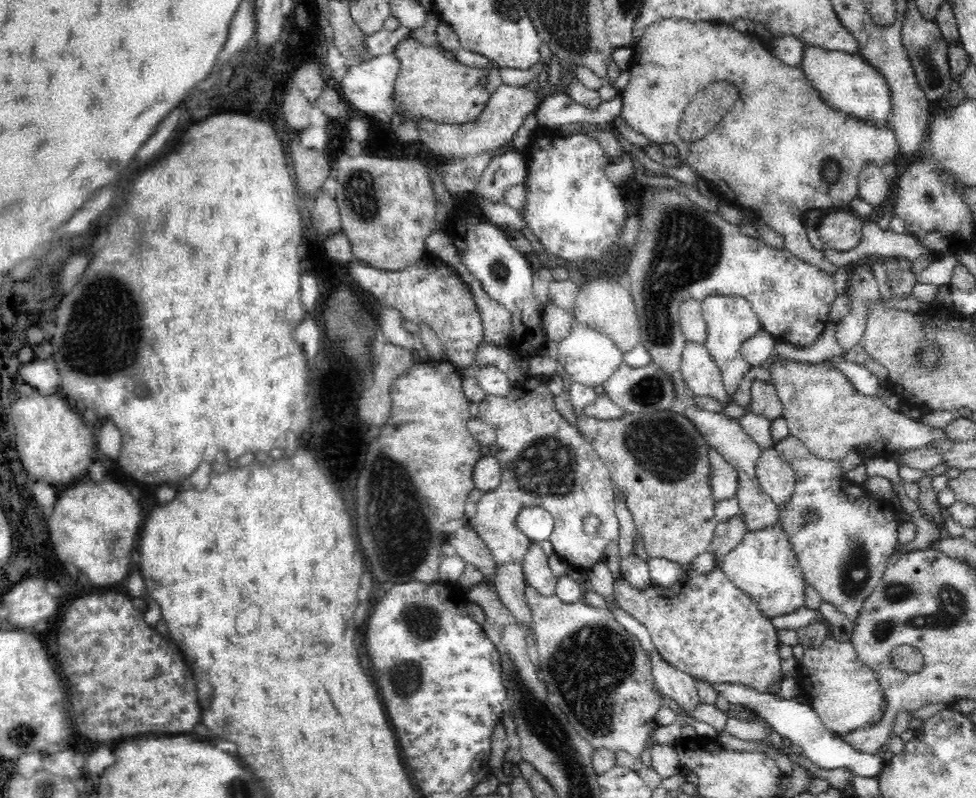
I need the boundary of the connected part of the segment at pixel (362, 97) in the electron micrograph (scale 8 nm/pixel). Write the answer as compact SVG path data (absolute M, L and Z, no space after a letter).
M394 50L388 54L380 54L374 60L368 60L364 64L352 64L348 68L348 74L344 76L344 80L340 82L340 88L344 92L344 98L356 108L360 110L360 114L370 114L376 120L392 120L392 116L396 114L392 108L392 94L396 92L396 78L400 72L400 60L396 58Z

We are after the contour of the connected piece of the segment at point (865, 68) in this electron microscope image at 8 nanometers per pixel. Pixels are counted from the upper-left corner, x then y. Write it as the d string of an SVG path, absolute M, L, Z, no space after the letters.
M804 44L802 70L806 72L812 86L820 92L820 98L828 102L832 108L846 112L848 116L854 116L858 120L866 120L880 128L890 126L892 90L888 88L888 80L884 78L884 74L872 64L868 64L862 56L846 52L830 52L818 46Z

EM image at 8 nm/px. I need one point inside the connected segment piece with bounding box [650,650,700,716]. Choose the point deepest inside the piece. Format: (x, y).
(680, 686)

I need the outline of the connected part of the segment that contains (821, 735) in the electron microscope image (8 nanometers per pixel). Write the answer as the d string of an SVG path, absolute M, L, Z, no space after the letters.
M714 682L712 688L716 690L716 694L724 694L730 704L742 704L746 708L750 708L756 716L764 718L784 740L786 744L798 744L804 748L804 756L808 756L818 768L822 770L836 770L836 768L848 768L854 772L854 776L868 776L868 778L876 778L882 768L884 768L884 756L882 754L866 754L866 752L858 752L854 750L850 744L846 744L844 740L840 740L840 736L836 732L830 732L824 722L820 720L820 716L812 710L812 706L802 704L798 698L794 700L780 700L774 694L762 694L754 688L742 686L742 684L718 684Z

